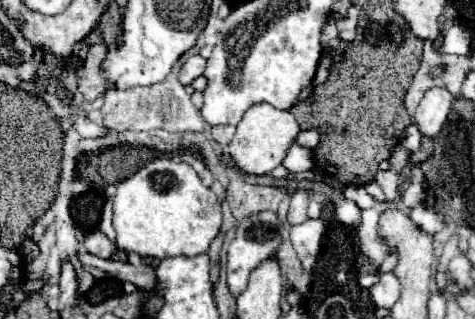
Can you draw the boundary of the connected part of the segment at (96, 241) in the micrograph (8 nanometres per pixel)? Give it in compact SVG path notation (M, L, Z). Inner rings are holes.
M91 231L91 233L85 233L83 235L83 245L89 253L97 255L97 257L103 257L103 259L109 259L115 251L115 245L111 245L111 241L101 233L101 231Z

